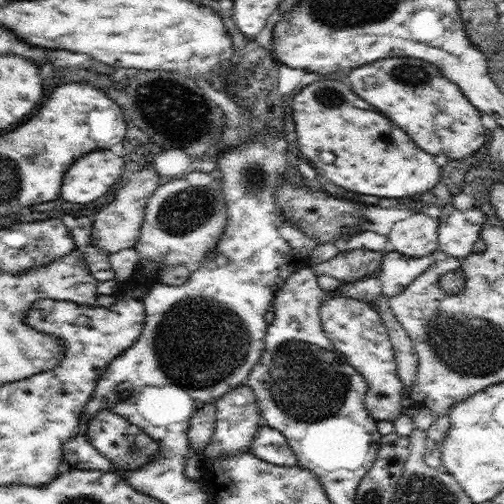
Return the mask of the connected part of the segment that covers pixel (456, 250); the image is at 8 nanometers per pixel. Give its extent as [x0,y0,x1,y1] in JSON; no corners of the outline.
[437,205,488,258]

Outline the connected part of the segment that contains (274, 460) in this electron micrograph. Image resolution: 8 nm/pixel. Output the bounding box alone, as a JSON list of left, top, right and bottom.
[249,424,297,466]

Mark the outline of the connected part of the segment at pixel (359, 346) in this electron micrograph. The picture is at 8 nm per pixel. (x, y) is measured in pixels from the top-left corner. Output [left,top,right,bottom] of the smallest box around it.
[319,297,403,421]

